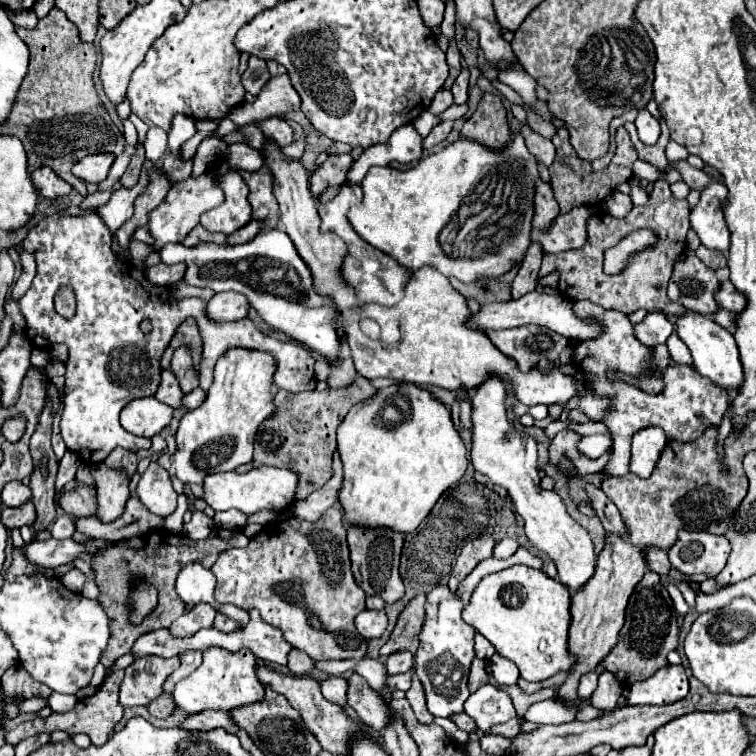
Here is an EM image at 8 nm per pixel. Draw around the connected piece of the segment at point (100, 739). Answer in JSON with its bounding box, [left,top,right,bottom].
[4,670,124,746]

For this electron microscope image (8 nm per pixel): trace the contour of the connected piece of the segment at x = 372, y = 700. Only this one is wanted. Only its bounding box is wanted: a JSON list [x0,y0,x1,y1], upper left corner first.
[346,674,390,732]

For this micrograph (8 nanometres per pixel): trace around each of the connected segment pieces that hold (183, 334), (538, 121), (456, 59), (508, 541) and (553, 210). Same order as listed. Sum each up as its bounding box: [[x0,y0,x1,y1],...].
[[170,320,202,370],[527,111,556,140],[444,42,462,88],[494,538,518,558],[532,180,558,228]]

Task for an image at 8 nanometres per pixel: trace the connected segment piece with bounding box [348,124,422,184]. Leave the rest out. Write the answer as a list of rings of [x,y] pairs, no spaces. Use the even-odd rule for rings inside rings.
[[[406,124],[398,128],[388,138],[388,142],[374,144],[368,150],[364,150],[362,156],[352,164],[348,172],[348,182],[360,184],[368,168],[372,166],[388,166],[390,162],[408,164],[408,162],[420,160],[420,156],[422,156],[422,136],[414,130],[412,124]]]

